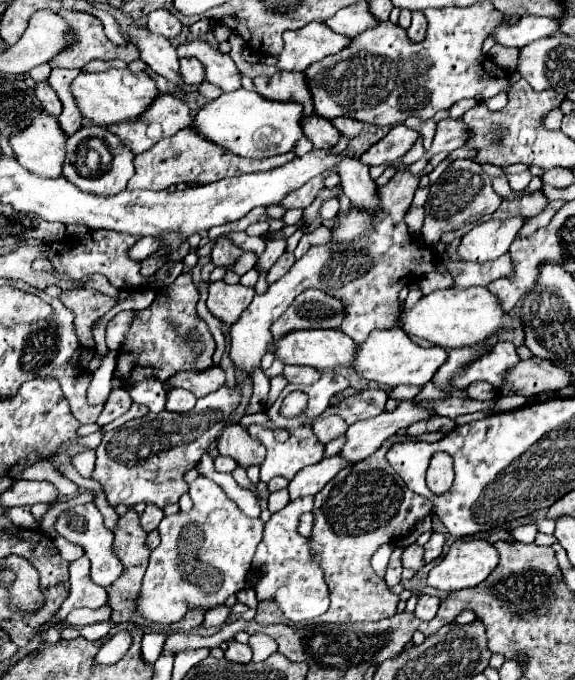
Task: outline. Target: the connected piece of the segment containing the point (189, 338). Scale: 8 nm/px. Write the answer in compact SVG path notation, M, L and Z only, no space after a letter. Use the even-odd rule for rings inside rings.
M182 272L166 290L166 294L156 296L156 300L152 302L152 306L148 306L146 310L140 310L134 316L134 322L126 334L126 342L124 346L118 350L118 364L116 364L116 376L120 376L124 380L124 384L136 384L144 378L158 378L168 386L168 378L180 370L204 370L212 366L212 354L214 354L214 340L212 334L206 326L204 320L198 318L196 314L196 302L198 302L198 292L192 284L190 272Z

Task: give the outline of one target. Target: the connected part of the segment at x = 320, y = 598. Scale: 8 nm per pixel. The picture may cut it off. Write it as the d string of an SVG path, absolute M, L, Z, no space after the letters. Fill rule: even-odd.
M304 496L298 500L288 502L288 506L266 522L264 528L264 540L258 544L252 566L260 570L260 578L256 580L256 592L258 602L274 600L278 608L284 612L284 616L292 622L304 622L322 616L328 610L330 594L326 588L324 572L312 552L312 546L306 544L306 538L298 532L300 516L306 512L312 512L314 498Z

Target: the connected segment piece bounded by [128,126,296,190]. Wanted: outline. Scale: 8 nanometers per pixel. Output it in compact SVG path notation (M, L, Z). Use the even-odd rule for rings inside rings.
M186 126L176 136L166 138L166 140L154 144L150 150L136 156L136 160L134 160L136 174L128 182L128 188L130 190L136 190L136 188L166 190L168 186L180 184L180 182L208 184L208 182L216 182L216 180L222 180L222 178L228 178L228 176L240 176L240 174L246 174L246 172L272 170L272 168L282 166L282 164L286 164L294 158L296 158L294 152L274 156L274 158L262 158L262 160L234 156L232 152L226 152L226 148L222 148L218 144L210 144L210 140L200 136L198 130L194 130L194 126Z

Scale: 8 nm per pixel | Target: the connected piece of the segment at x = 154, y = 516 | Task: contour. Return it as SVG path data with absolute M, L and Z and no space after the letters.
M146 506L144 512L142 512L142 516L140 516L140 526L146 532L152 532L154 528L158 528L158 524L160 524L162 518L164 518L162 508L158 508L158 506Z

